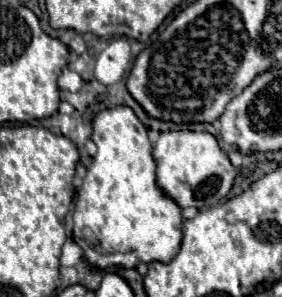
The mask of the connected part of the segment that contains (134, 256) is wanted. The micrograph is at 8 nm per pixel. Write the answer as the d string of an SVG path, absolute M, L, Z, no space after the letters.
M127 106L103 110L93 120L93 136L97 154L93 164L87 168L87 176L77 192L73 210L73 240L83 248L83 258L91 268L137 268L139 264L151 264L153 260L173 260L181 246L181 208L167 198L155 184L155 160L151 156L151 144L147 128L139 122Z

